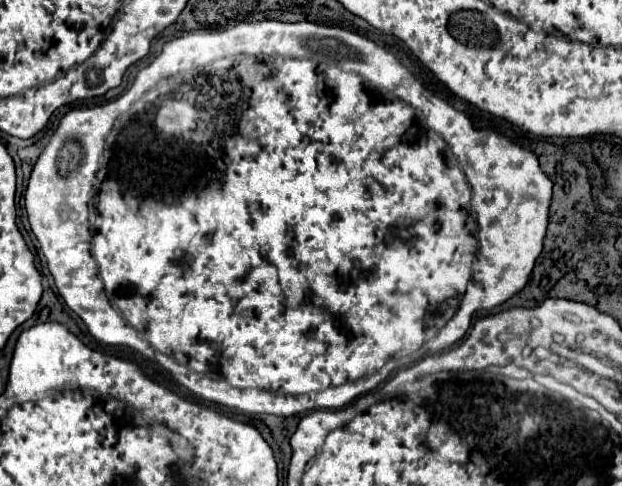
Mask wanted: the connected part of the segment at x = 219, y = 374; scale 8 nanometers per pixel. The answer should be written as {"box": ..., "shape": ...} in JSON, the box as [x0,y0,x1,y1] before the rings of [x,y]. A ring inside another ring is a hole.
{"box":[25,19,553,417],"shape":[[[275,19],[241,21],[223,31],[205,31],[203,28],[185,32],[183,35],[178,31],[175,24],[166,28],[159,35],[159,40],[163,45],[161,55],[147,55],[130,66],[120,86],[110,89],[99,98],[78,100],[77,105],[70,104],[58,108],[46,128],[35,136],[36,143],[42,138],[44,132],[50,129],[53,132],[59,125],[49,145],[39,155],[31,171],[29,183],[27,183],[25,209],[29,215],[31,231],[35,233],[41,245],[41,251],[47,259],[47,267],[55,279],[59,295],[85,321],[89,333],[97,341],[105,345],[129,347],[141,353],[145,359],[157,363],[163,371],[167,371],[179,387],[187,389],[191,395],[203,401],[211,401],[211,403],[231,407],[243,413],[253,413],[253,415],[271,413],[271,415],[289,417],[289,415],[323,409],[323,407],[325,409],[345,407],[355,397],[377,389],[391,375],[391,371],[409,365],[400,364],[397,359],[409,357],[417,347],[420,347],[419,353],[411,355],[411,363],[419,357],[451,347],[453,343],[465,337],[475,313],[491,311],[493,307],[505,303],[509,297],[513,297],[525,287],[533,271],[533,265],[543,249],[543,237],[545,237],[547,219],[549,219],[551,187],[553,187],[551,179],[541,171],[539,159],[535,153],[531,153],[529,149],[523,149],[521,145],[513,143],[509,137],[493,129],[475,127],[463,111],[457,111],[437,93],[429,91],[413,75],[413,71],[405,67],[389,49],[353,31],[339,29],[339,27],[325,27],[323,24],[309,21],[289,23]],[[311,59],[317,59],[329,65],[339,65],[339,67],[319,65],[317,61],[311,61]],[[161,93],[167,93],[181,103],[177,131],[163,129],[163,125],[157,123],[159,105],[165,101]],[[95,173],[99,181],[97,185],[99,201],[97,201],[97,217],[91,227],[92,236],[92,233],[89,233],[87,205],[94,195]],[[411,269],[423,269],[425,273],[429,273],[429,293],[425,293],[427,291],[423,287],[425,283],[421,283],[419,277],[413,277],[415,271]],[[454,281],[461,283],[461,296],[455,297],[458,298],[459,305],[455,303],[443,305],[445,301],[449,301],[445,293],[448,294],[449,287],[453,287],[449,284],[454,284]],[[439,303],[441,303],[441,311],[439,311],[441,315],[435,313],[433,317],[425,321],[429,309]]]}

